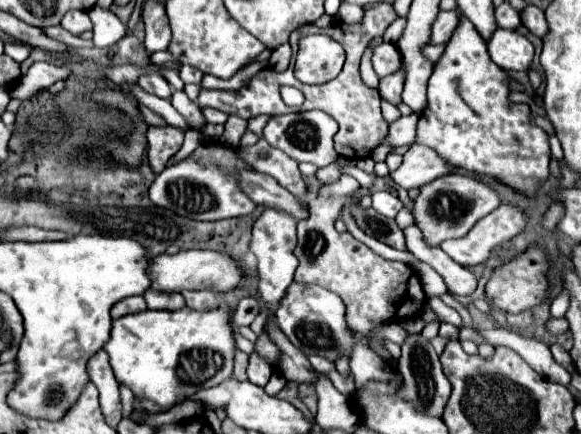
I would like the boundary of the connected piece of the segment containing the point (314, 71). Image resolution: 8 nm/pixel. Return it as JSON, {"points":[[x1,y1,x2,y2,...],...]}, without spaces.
{"points":[[307,35,299,41,299,53,297,63,303,61,303,75,299,75,297,67,297,79,301,83,327,83,335,79,345,63,345,51,343,47,325,35]]}

